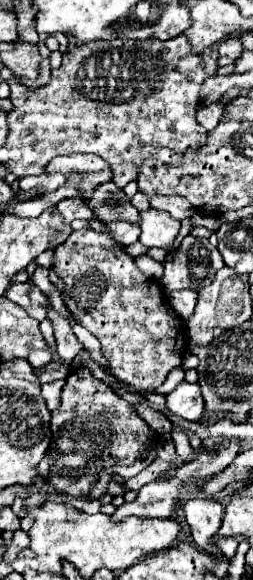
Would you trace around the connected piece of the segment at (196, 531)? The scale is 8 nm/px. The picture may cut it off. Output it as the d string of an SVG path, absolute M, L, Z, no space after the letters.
M194 498L184 504L186 522L190 526L190 534L200 550L212 552L220 556L214 536L222 524L222 512L224 506L218 500L206 500L206 498Z

